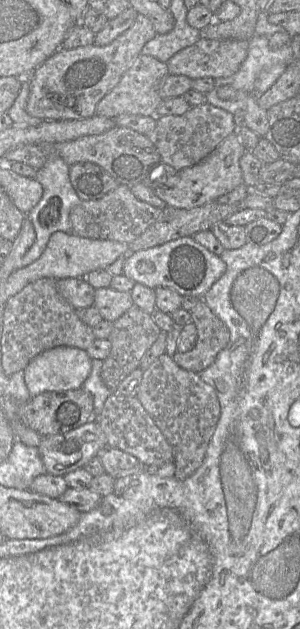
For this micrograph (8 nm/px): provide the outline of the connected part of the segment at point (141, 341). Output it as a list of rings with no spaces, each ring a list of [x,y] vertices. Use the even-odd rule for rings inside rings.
[[[136,306],[130,308],[113,322],[111,334],[107,338],[111,342],[111,351],[103,361],[101,370],[102,381],[110,391],[115,392],[121,381],[139,368],[144,354],[157,340],[161,332],[161,329],[154,322],[153,315]]]

